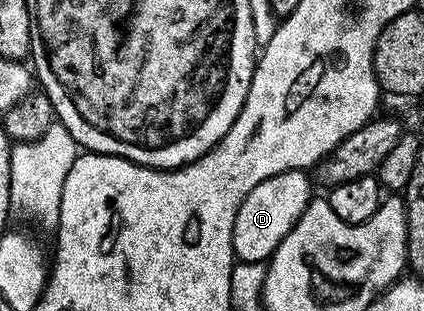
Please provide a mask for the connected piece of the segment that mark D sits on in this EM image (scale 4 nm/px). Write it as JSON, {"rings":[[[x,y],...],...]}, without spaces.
{"rings":[[[288,170],[279,176],[271,176],[263,180],[263,184],[255,184],[251,192],[247,192],[247,200],[239,204],[239,216],[235,216],[235,228],[233,229],[233,257],[237,262],[265,262],[272,258],[273,254],[283,244],[287,232],[295,228],[299,216],[307,208],[310,198],[314,197],[315,190],[309,187],[310,175],[303,170]]]}

